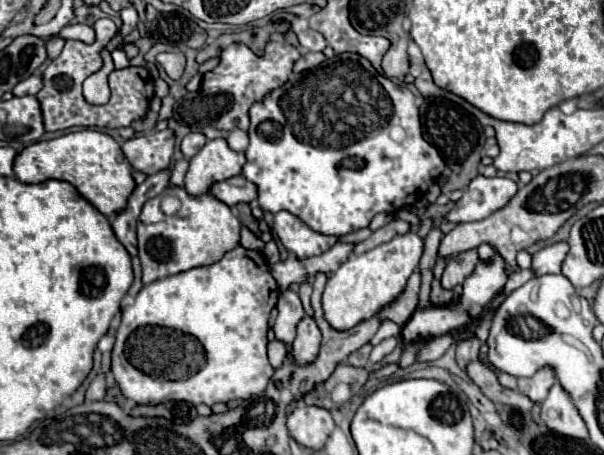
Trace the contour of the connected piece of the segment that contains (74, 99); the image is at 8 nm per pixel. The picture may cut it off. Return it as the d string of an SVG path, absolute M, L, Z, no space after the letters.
M103 18L95 24L95 32L97 32L97 40L93 44L83 44L79 40L67 40L61 54L43 72L43 88L37 92L37 100L41 104L47 132L59 132L59 130L67 130L73 126L121 128L121 126L131 126L131 122L135 120L143 120L149 112L149 100L153 98L153 78L147 72L147 68L127 66L123 70L113 70L109 74L111 100L105 106L93 106L85 100L81 92L81 84L87 76L103 68L103 58L99 52L117 34L117 27L111 18Z

